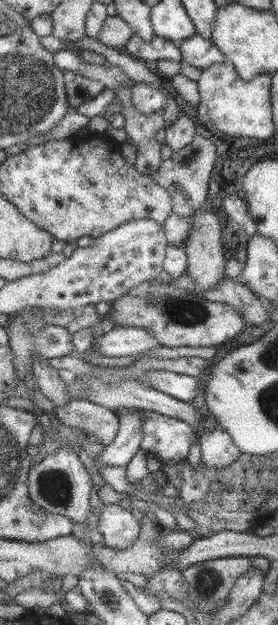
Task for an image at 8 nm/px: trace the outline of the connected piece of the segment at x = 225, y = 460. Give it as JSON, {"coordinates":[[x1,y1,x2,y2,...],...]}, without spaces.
{"coordinates":[[219,426,211,432,203,432,198,445,201,447,202,461,214,468,227,468,243,455,234,444,234,439]]}

